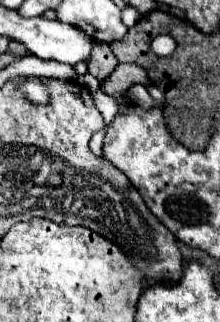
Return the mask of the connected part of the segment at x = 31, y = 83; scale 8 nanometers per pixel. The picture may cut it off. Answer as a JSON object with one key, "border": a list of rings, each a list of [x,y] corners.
{"border":[[[29,79],[21,89],[23,89],[23,93],[25,93],[35,105],[45,105],[47,99],[49,99],[47,87],[45,87],[39,79]]]}

